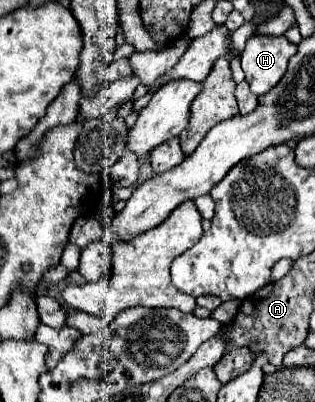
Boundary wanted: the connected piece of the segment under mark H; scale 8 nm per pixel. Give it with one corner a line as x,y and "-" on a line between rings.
253,35
247,39
241,55
241,67
251,91
261,97
271,91
287,71
289,59
297,53
297,45
287,41
285,35
263,37

